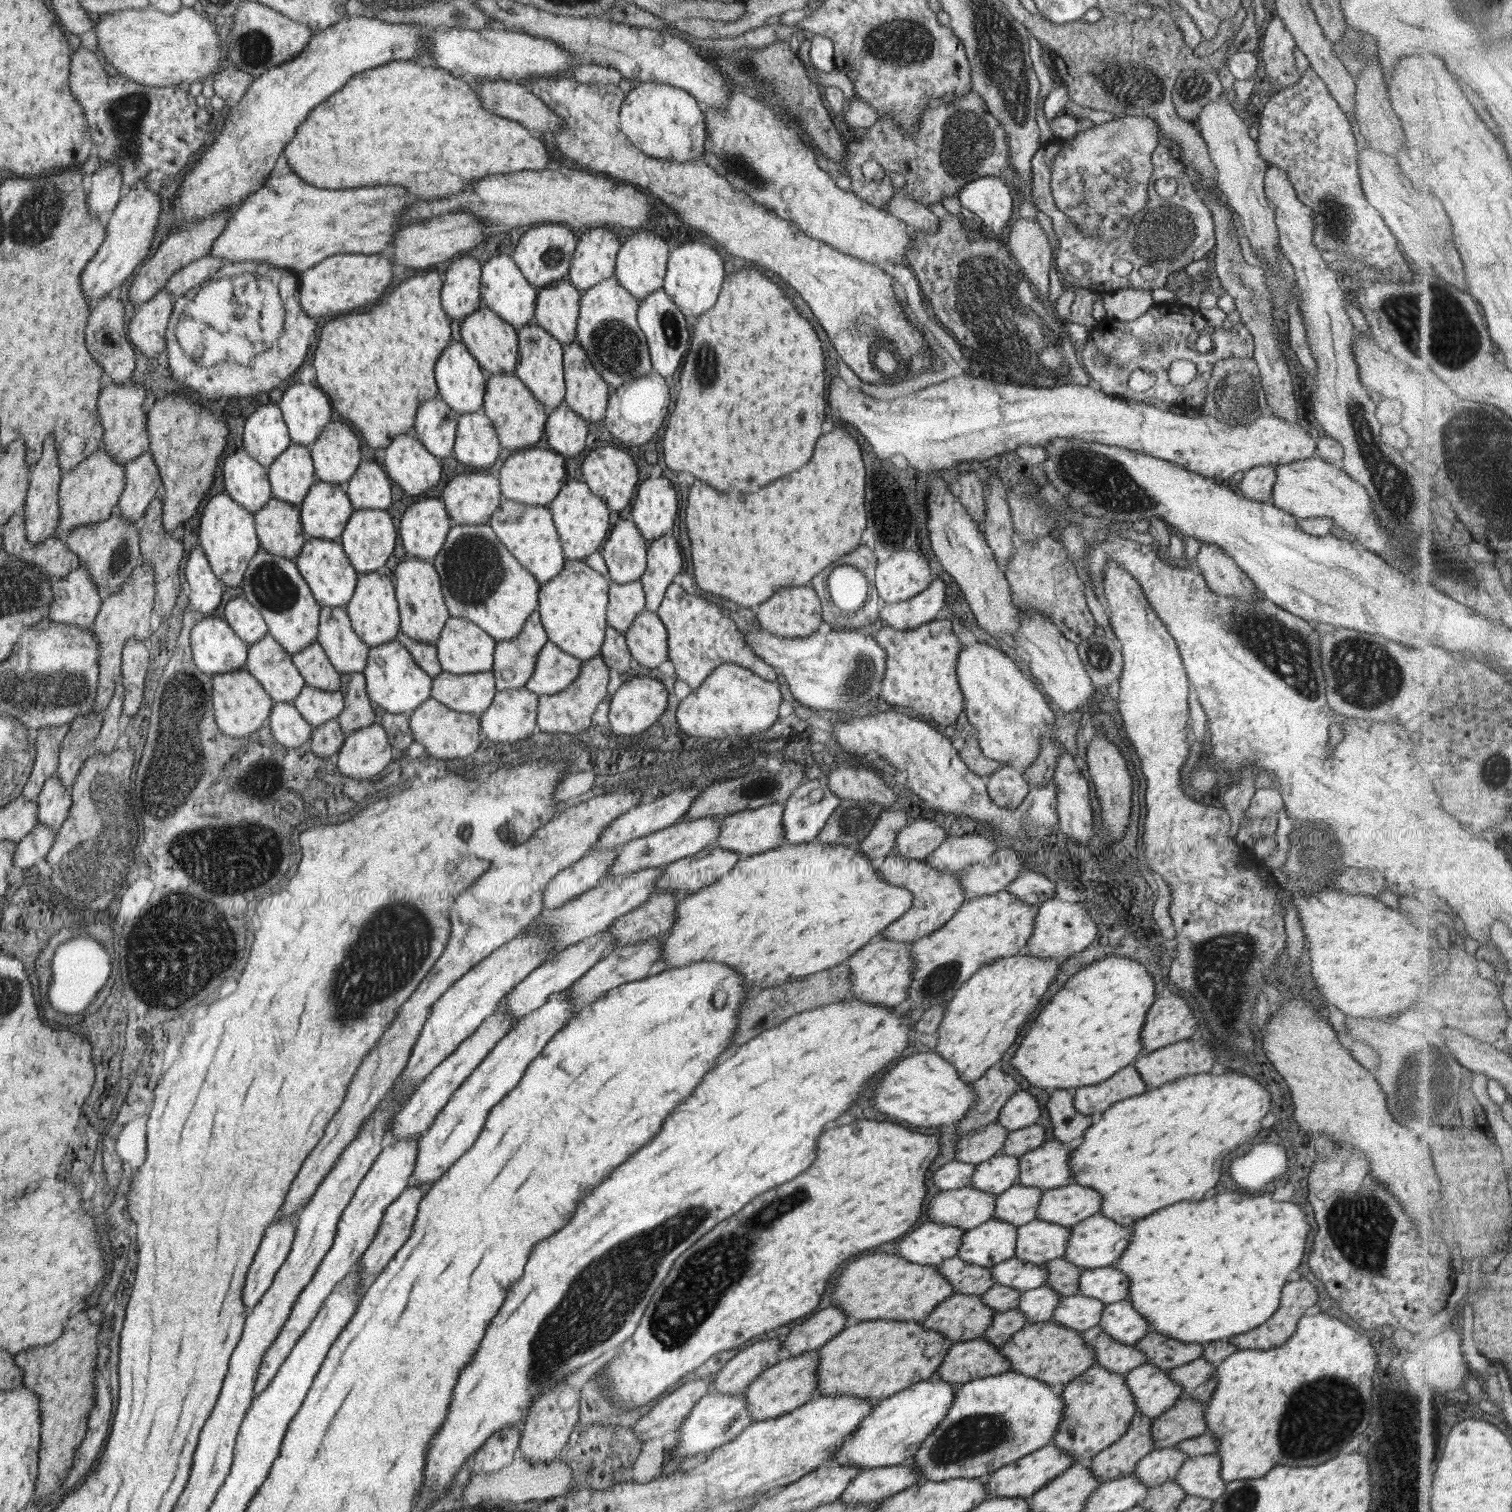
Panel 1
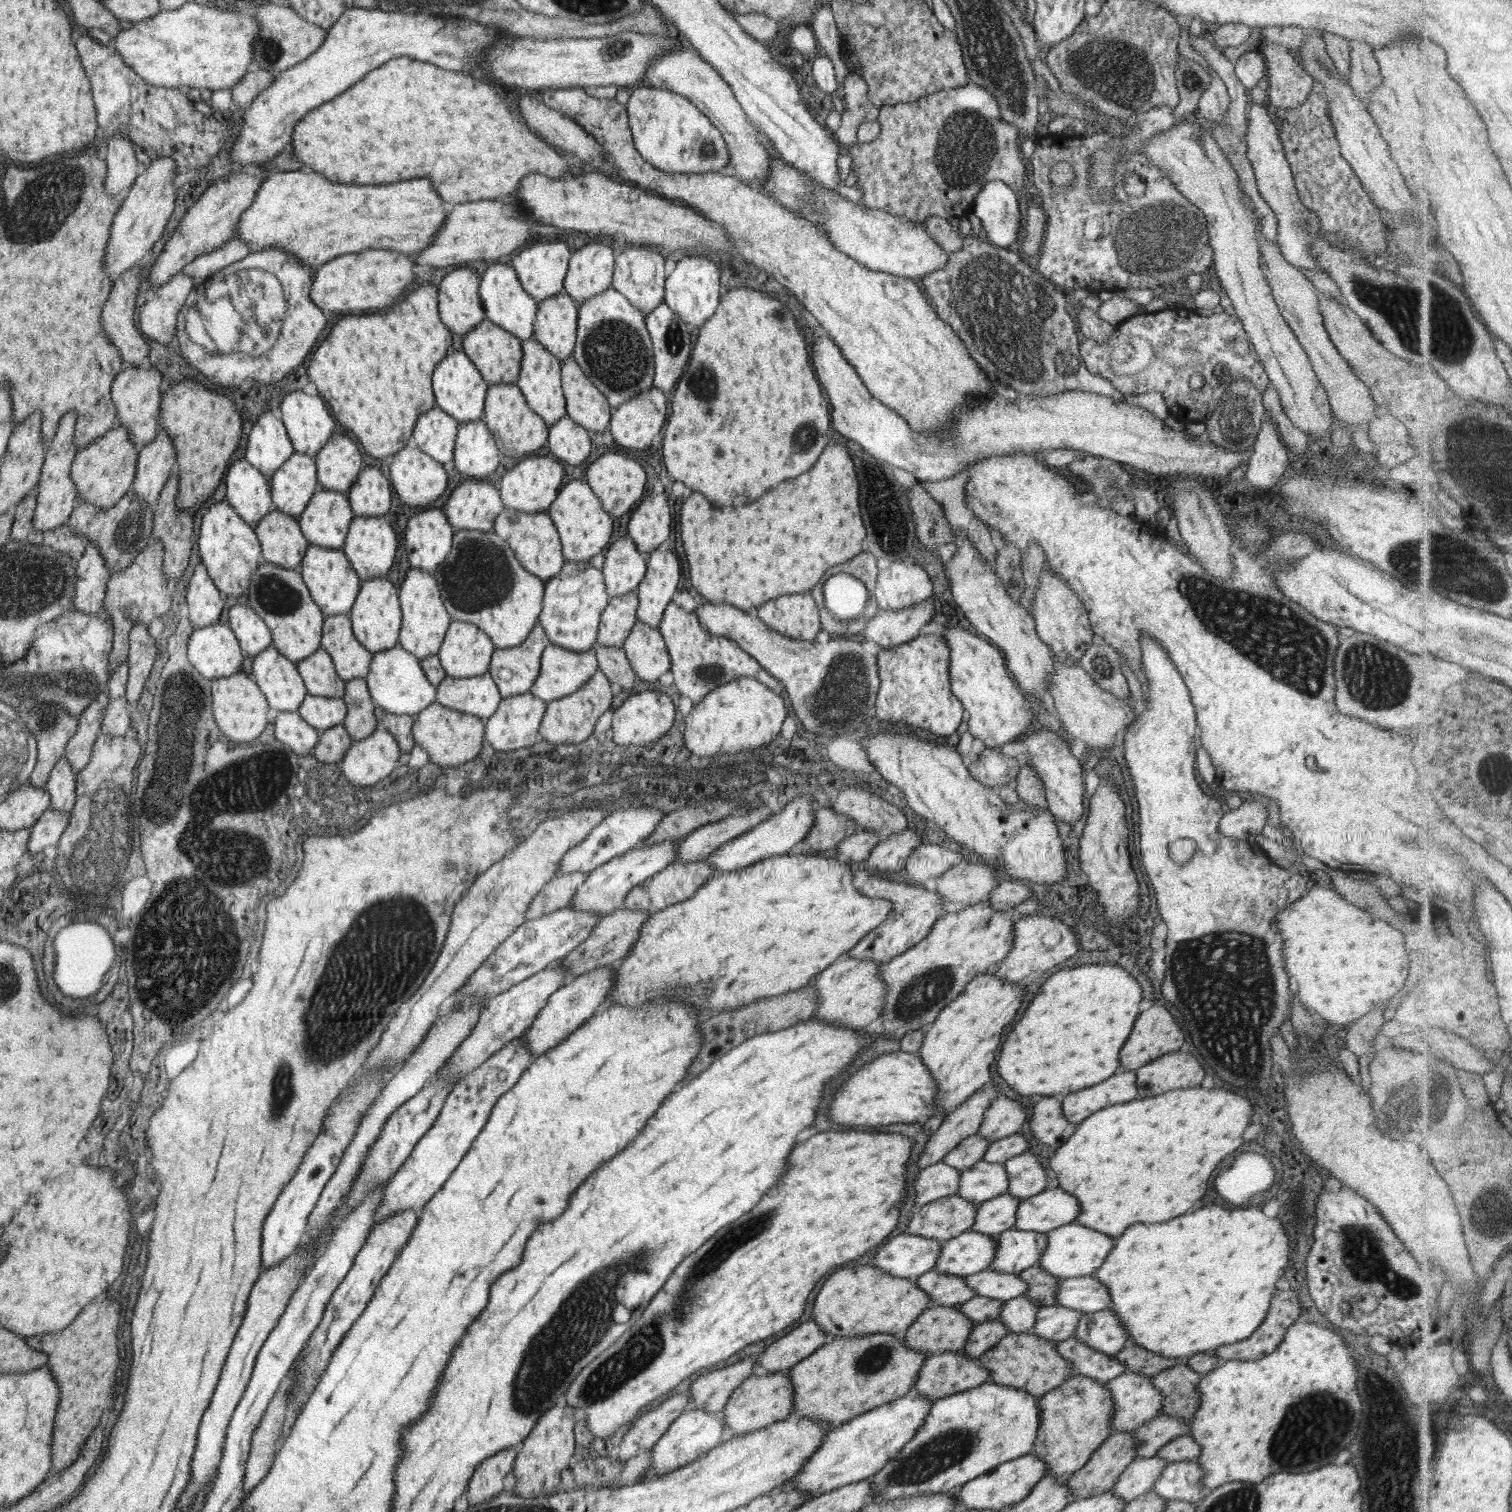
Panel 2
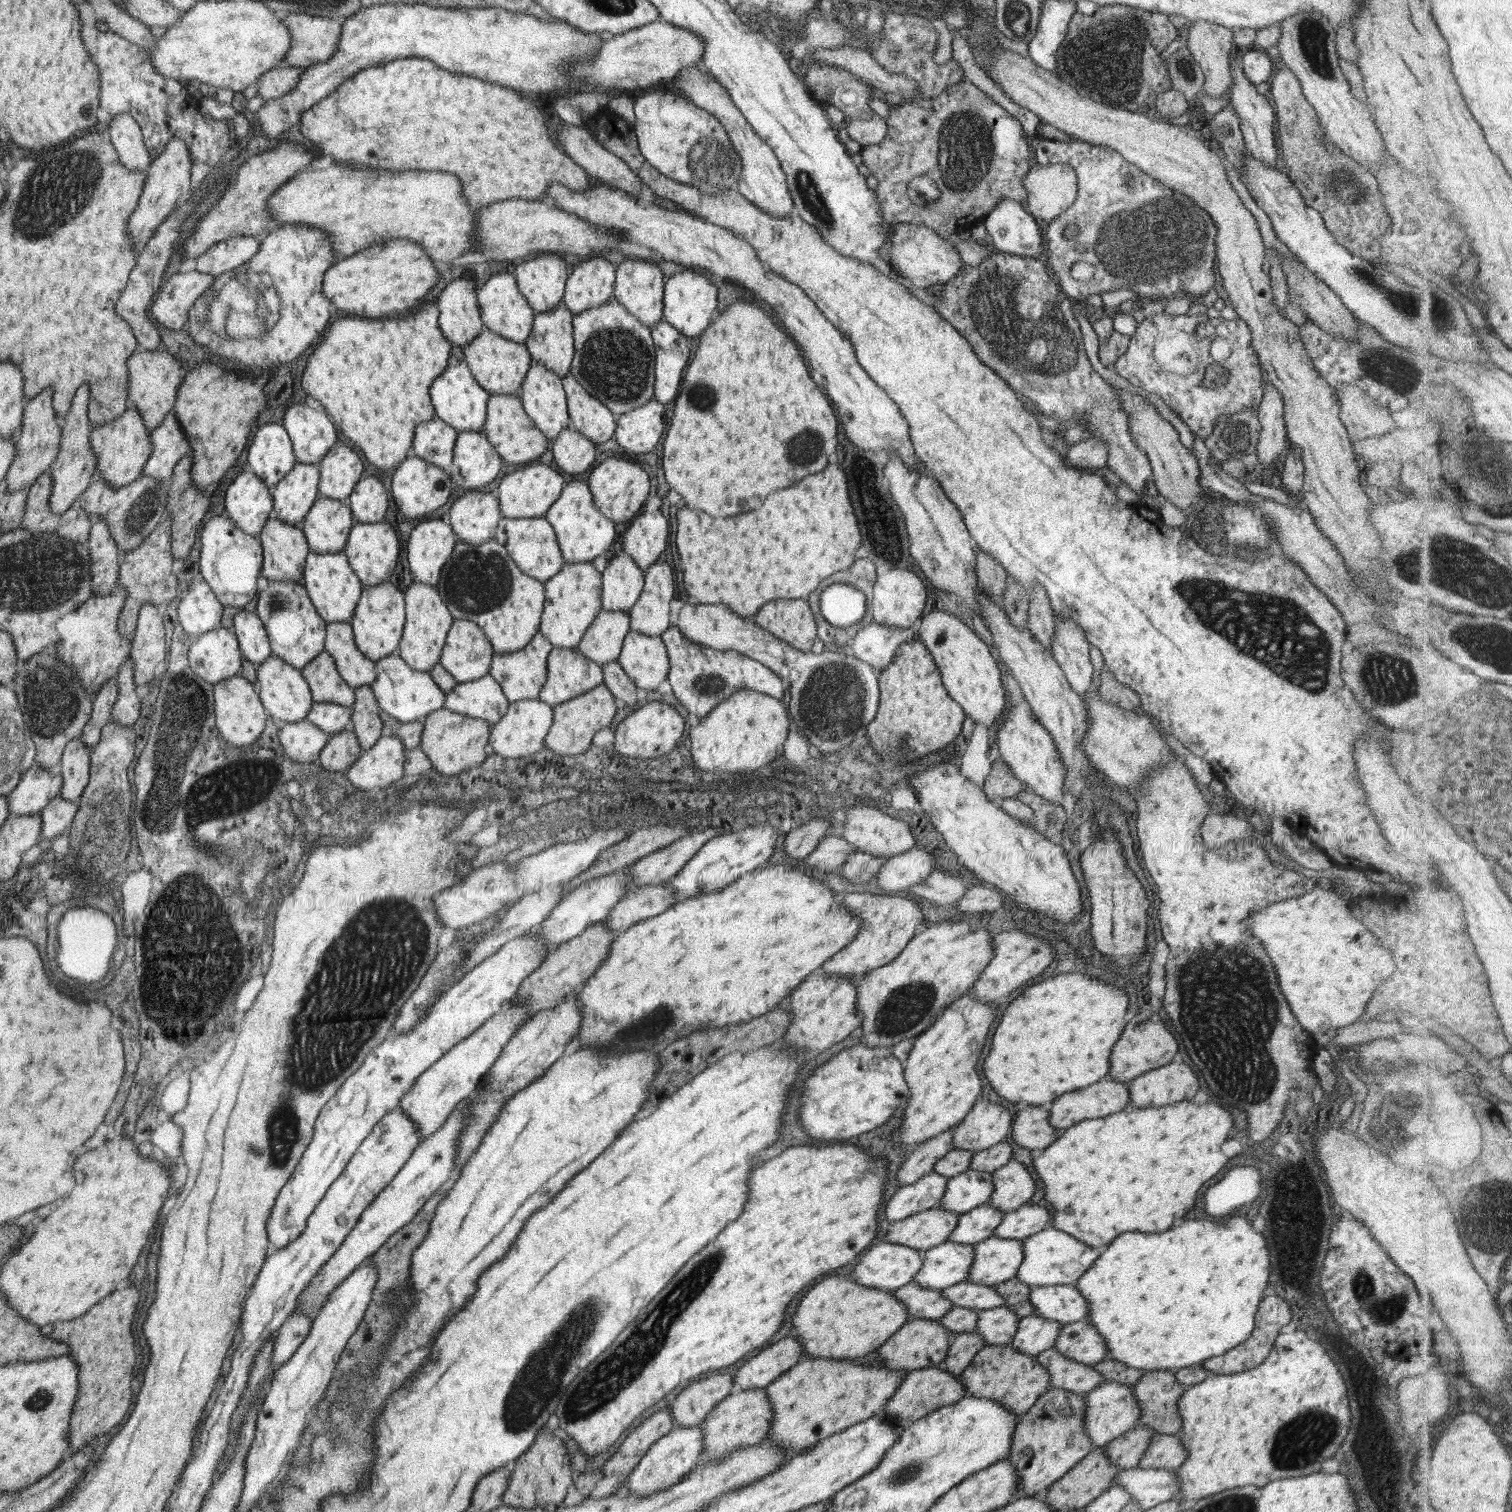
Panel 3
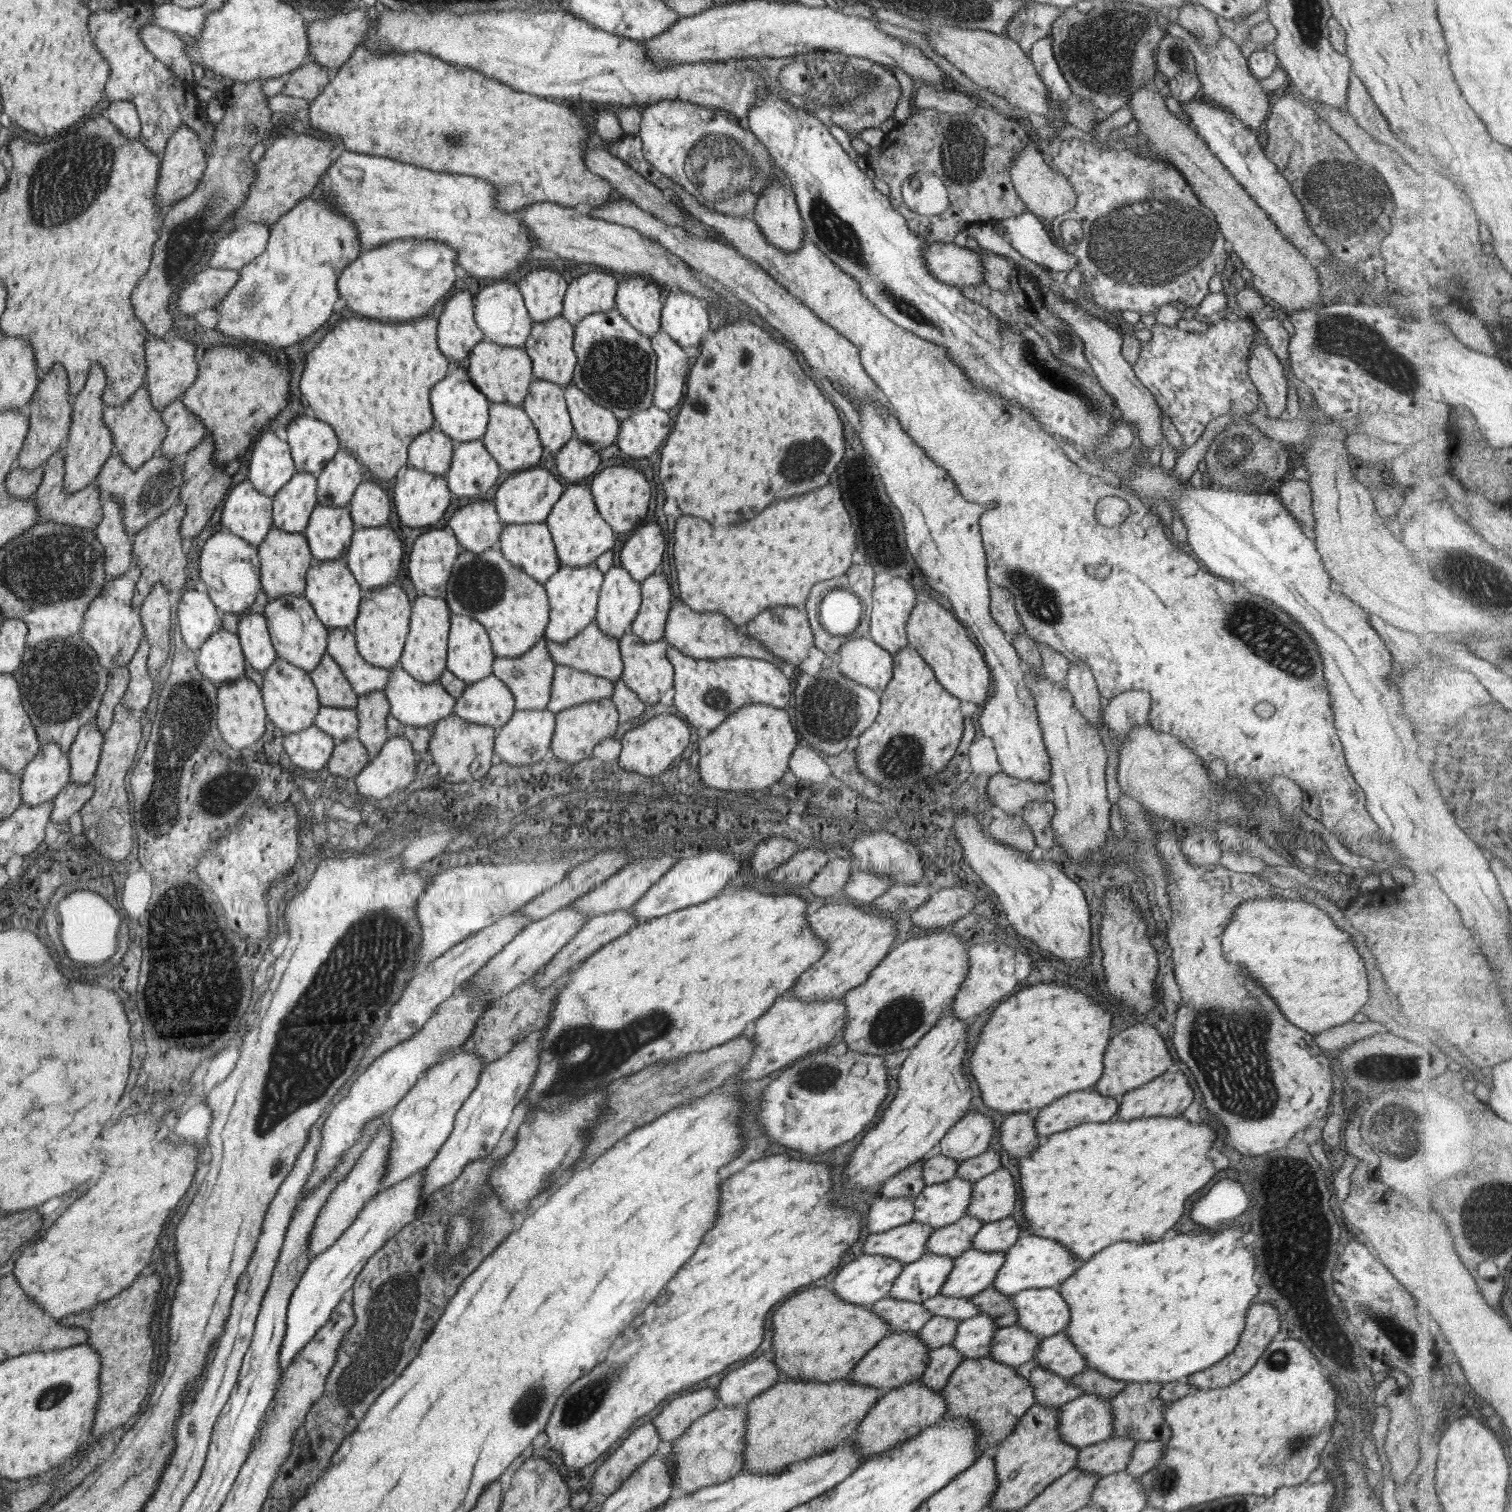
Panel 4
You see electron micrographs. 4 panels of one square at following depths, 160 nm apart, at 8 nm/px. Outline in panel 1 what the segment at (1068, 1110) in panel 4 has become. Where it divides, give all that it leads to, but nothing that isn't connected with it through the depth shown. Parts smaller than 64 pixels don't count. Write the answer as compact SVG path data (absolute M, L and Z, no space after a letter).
M1127 1066L1107 1078L1105 1082L1078 1087L1071 1090L1073 1108L1085 1115L1098 1115L1114 1102L1141 1094L1147 1090L1147 1085L1141 1081L1134 1066Z

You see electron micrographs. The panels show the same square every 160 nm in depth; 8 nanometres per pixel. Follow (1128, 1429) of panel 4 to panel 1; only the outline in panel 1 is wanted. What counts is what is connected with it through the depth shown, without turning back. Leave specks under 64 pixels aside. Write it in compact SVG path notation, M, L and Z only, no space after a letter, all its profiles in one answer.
M1201 1357L1168 1370L1168 1378L1183 1389L1181 1398L1195 1399L1205 1406L1215 1390L1215 1364Z

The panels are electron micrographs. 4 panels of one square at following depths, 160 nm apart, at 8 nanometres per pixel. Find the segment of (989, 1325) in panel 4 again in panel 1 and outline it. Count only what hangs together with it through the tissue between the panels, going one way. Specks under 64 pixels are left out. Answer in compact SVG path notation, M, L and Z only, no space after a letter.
M1045 1284L1019 1293L1018 1309L1026 1323L1049 1321L1060 1297Z

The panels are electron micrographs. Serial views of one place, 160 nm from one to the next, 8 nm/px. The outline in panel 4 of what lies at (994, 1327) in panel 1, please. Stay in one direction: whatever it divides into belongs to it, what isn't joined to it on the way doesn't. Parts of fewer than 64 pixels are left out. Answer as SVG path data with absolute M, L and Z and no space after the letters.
M950 1344L931 1349L920 1376L920 1383L931 1391L939 1391L945 1386L948 1376L962 1360L956 1347Z

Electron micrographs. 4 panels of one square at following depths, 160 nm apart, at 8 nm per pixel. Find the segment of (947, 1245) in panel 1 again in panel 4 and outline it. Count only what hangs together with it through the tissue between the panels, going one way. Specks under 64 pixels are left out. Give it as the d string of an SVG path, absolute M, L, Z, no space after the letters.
M862 1254L844 1264L828 1287L845 1302L868 1306L888 1296L891 1283L902 1266L896 1258Z

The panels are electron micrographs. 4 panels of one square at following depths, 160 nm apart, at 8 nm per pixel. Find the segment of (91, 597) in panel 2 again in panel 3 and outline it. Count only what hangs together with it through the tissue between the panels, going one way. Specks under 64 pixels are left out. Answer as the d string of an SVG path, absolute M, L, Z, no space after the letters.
M103 519L94 520L86 545L90 550L91 597L106 595L117 584L117 546Z

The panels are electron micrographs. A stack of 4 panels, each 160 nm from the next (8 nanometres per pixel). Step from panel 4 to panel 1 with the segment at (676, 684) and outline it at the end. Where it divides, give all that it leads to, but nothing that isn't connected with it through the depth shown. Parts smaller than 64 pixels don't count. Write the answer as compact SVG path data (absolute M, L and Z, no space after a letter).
M675 583L666 588L655 613L666 630L668 660L674 666L676 679L695 690L720 664L732 662L754 672L763 680L775 681L777 670L765 664L749 648L742 639L739 627L717 609L714 603L699 597L698 591L694 595L688 594Z

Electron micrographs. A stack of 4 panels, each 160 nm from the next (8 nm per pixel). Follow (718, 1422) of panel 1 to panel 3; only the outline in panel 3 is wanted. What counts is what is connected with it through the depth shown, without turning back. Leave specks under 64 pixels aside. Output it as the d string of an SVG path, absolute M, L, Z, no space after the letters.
M699 1426L677 1427L658 1438L645 1452L645 1456L639 1460L625 1480L625 1486L635 1496L649 1496L659 1490L665 1490L668 1486L682 1480L693 1466L702 1462L702 1435Z

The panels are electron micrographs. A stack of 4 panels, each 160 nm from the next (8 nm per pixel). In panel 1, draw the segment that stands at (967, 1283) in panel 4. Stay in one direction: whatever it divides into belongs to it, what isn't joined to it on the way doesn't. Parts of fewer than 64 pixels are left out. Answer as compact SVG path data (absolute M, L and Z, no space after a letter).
M1035 1219L1016 1227L1016 1231L1014 1257L1033 1264L1061 1257L1071 1234L1067 1226Z

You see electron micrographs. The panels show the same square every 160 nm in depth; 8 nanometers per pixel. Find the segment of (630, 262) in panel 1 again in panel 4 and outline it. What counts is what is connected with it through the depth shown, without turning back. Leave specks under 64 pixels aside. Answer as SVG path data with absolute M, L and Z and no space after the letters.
M625 276L616 285L614 308L641 334L651 337L660 328L660 287L645 276Z

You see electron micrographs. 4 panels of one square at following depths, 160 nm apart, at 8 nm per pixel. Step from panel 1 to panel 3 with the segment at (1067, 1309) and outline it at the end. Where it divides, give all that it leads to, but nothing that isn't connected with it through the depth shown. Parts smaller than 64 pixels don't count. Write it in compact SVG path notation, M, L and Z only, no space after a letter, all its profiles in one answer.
M1035 1314L1020 1317L1009 1343L1017 1352L1036 1356L1051 1348L1061 1327L1058 1322L1045 1320Z

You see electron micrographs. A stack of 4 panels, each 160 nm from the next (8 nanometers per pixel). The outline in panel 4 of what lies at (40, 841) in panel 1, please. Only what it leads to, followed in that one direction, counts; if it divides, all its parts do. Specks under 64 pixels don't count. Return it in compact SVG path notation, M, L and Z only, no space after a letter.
M93 780L82 785L69 782L52 800L54 805L52 806L49 821L53 822L55 825L63 824L71 814L75 814L75 812L88 802L93 791Z

